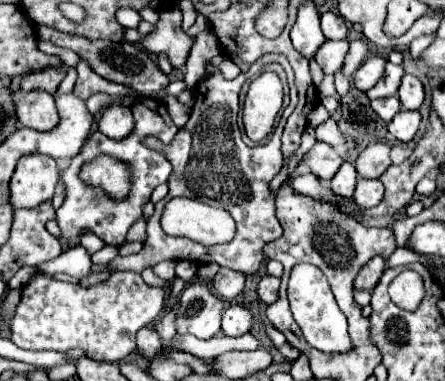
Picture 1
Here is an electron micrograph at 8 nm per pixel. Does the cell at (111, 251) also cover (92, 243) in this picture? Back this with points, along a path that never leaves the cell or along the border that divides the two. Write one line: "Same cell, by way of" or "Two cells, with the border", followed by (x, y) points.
Two cells, with the border (90, 256), (95, 254), (95, 252), (101, 250), (101, 248), (103, 248), (103, 246), (107, 244)

